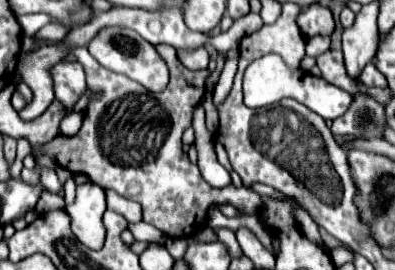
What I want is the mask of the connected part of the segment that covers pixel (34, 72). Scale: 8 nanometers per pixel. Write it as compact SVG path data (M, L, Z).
M61 45L61 49L53 47L41 47L41 51L33 53L21 53L17 71L33 91L33 99L25 105L23 111L19 111L21 119L35 119L49 109L49 105L55 101L53 93L53 77L51 67L57 65L67 55L67 49Z

